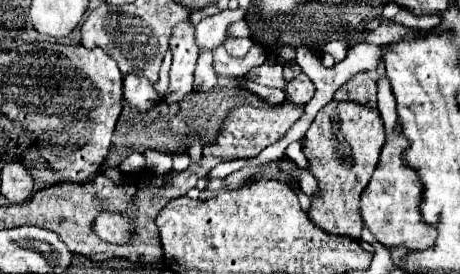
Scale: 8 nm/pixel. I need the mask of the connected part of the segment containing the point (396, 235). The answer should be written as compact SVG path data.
M393 132L385 146L383 152L379 156L377 168L373 172L371 182L367 184L367 188L361 194L361 216L363 216L363 228L367 228L377 242L381 242L383 246L391 248L391 246L403 246L407 250L425 250L429 246L435 244L437 232L433 232L433 228L429 228L423 220L421 214L417 212L417 204L421 200L421 182L417 180L417 176L413 176L413 172L409 172L409 168L405 168L405 164L401 164L401 152L405 150L405 138L401 136L401 132Z

